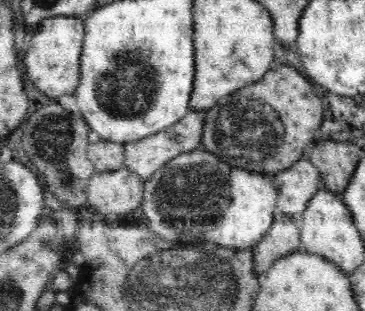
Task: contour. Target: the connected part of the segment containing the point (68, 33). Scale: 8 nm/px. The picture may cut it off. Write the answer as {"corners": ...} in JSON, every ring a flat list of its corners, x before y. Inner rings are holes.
{"corners":[[74,16,43,19,37,25,36,33,31,35,32,49,24,53,26,75,34,83,34,87,40,89,42,93,46,93,48,97,75,96,81,75,80,59,84,36,83,21]]}

